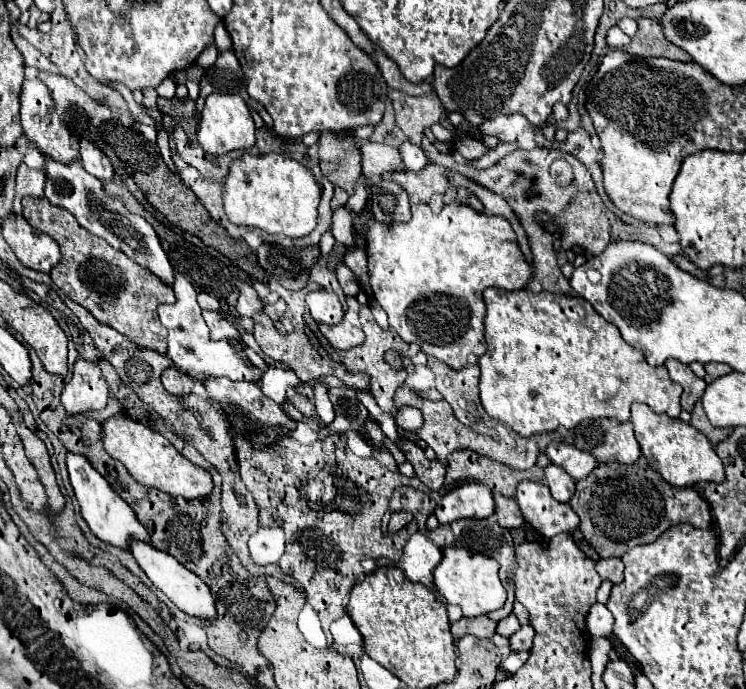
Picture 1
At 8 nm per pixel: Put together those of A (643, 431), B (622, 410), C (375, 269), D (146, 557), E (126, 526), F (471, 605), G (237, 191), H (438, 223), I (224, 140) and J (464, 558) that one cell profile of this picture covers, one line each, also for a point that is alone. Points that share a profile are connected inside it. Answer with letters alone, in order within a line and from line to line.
A
B
C H
D
E
F J
G
I

